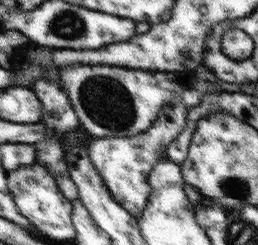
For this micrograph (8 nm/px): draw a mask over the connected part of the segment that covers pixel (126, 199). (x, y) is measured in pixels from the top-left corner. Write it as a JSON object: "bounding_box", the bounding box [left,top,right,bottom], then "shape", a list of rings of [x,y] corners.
{"bounding_box":[87,99,188,218],"shape":[[[179,99],[165,104],[161,108],[159,119],[152,127],[129,137],[90,137],[87,143],[88,152],[97,171],[101,174],[110,193],[135,218],[141,217],[146,206],[151,188],[148,179],[160,153],[183,131],[186,124],[188,107]]]}

